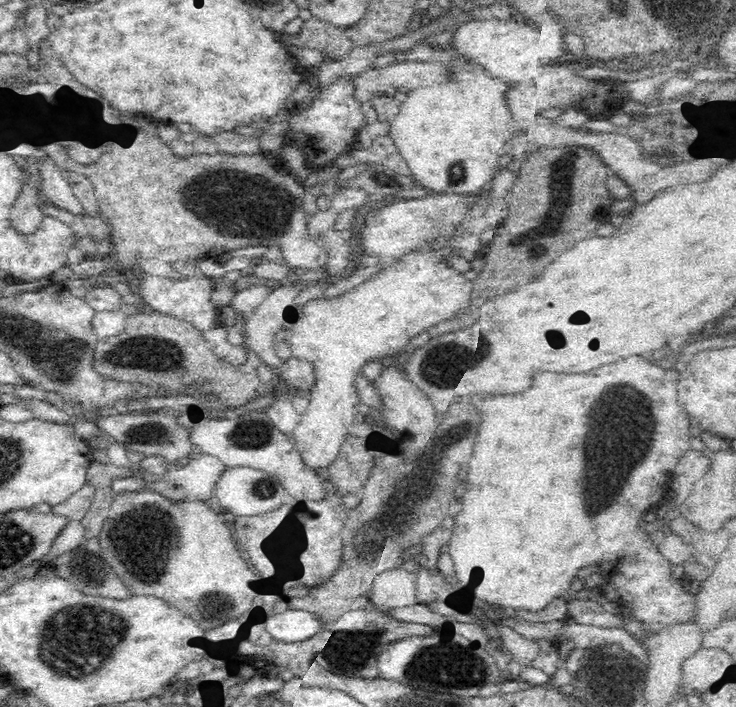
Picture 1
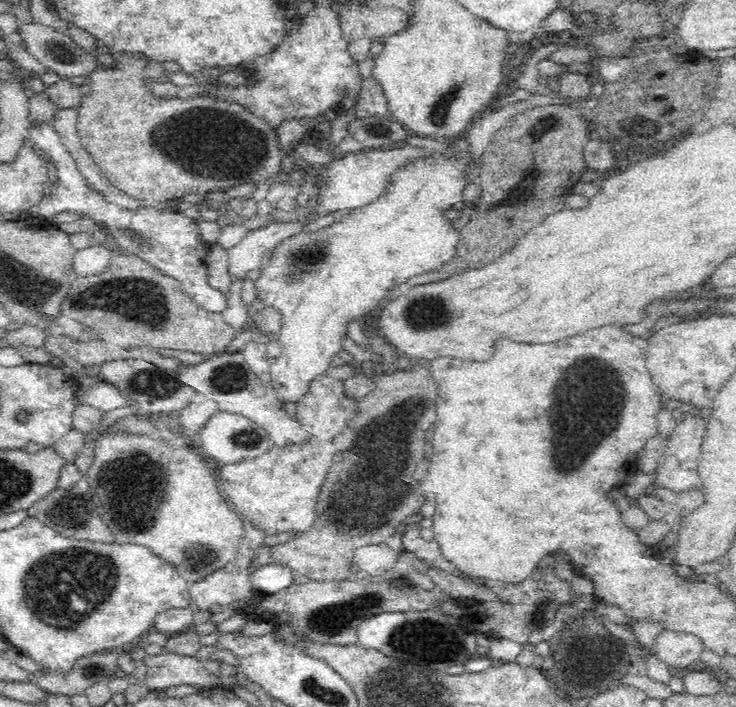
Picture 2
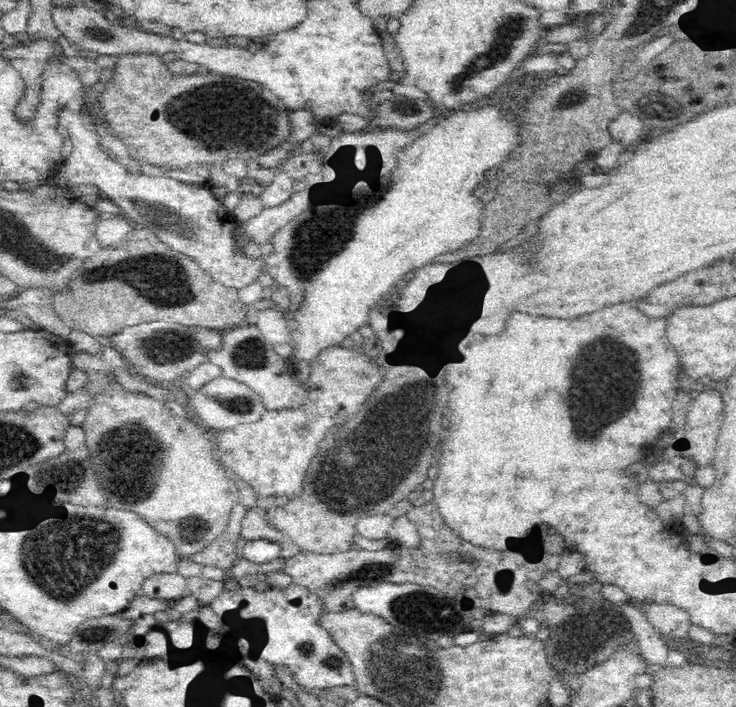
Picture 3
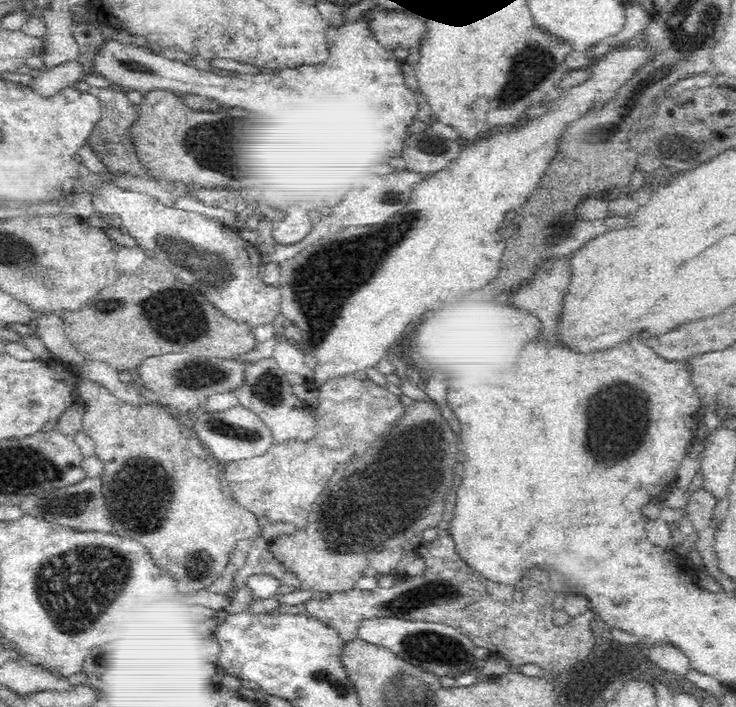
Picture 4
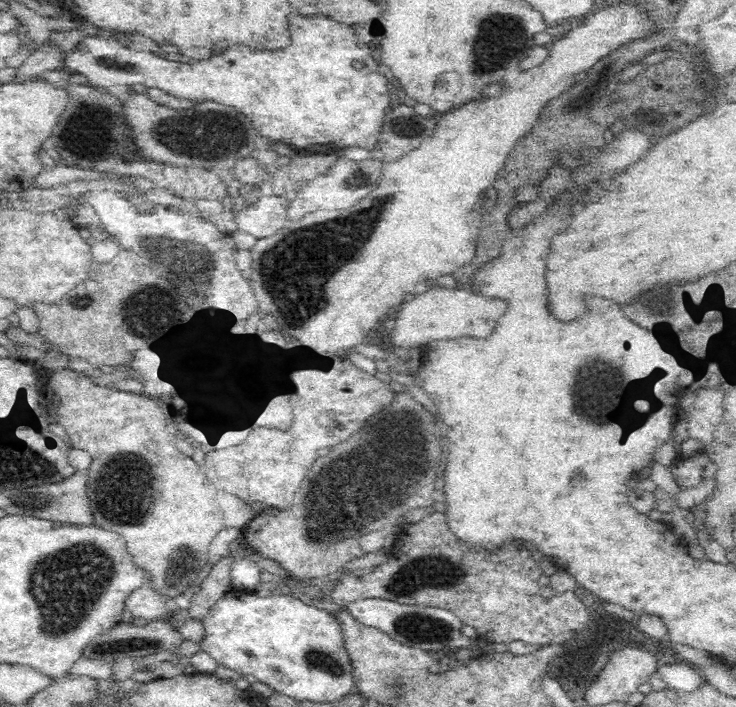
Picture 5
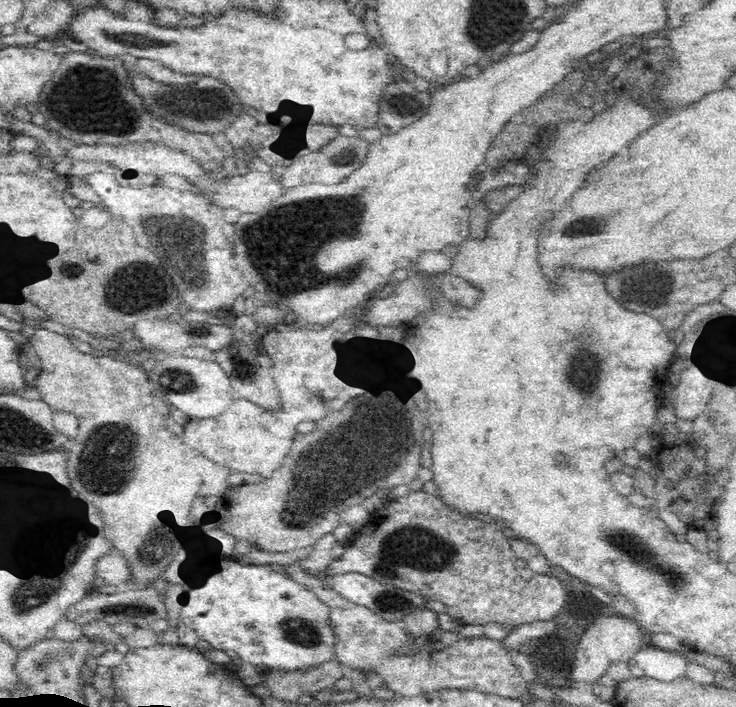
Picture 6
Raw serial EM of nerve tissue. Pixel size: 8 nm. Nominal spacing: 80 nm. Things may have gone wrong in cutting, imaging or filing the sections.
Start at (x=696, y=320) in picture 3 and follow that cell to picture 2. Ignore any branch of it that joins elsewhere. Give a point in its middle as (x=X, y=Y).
(x=690, y=362)

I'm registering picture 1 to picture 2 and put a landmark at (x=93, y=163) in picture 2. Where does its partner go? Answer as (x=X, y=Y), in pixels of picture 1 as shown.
(x=114, y=221)

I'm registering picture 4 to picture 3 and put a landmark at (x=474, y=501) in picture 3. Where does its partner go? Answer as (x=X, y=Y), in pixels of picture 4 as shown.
(x=484, y=542)

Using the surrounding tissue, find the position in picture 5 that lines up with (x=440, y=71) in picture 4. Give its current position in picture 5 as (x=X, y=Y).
(x=407, y=55)

